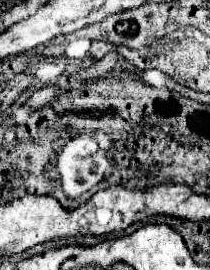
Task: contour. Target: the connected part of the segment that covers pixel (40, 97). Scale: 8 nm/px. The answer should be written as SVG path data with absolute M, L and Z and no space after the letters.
M44 87L44 89L40 89L40 91L36 91L32 97L30 97L30 103L28 103L28 107L32 107L32 109L38 109L40 105L46 105L46 103L50 103L54 97L56 97L56 87Z

